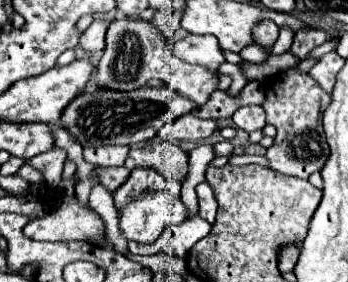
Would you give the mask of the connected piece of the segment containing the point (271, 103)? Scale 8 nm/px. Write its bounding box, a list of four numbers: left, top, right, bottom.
[261,72,331,178]

